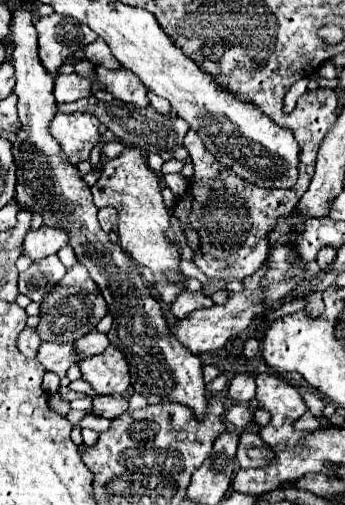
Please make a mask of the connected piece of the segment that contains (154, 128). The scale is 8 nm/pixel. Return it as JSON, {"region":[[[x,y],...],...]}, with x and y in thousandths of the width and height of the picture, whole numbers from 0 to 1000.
{"region":[[[275,190],[235,194],[235,198],[206,202],[206,206],[165,206],[165,218],[188,222],[188,226],[206,226],[206,222],[258,222],[258,226],[281,230],[287,242],[304,246],[339,269],[339,277],[357,281],[362,289],[397,289],[397,293],[409,293],[420,301],[449,301],[478,321],[496,317],[501,305],[507,305],[507,297],[530,289],[530,273],[536,273],[536,265],[548,257],[548,246],[530,234],[519,234],[519,230],[461,226],[438,210],[426,210],[426,214],[374,210],[374,206],[351,202],[351,198],[293,202]]]}

